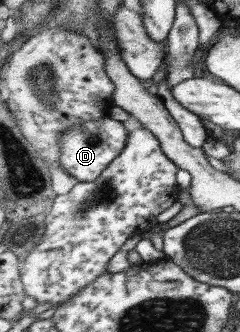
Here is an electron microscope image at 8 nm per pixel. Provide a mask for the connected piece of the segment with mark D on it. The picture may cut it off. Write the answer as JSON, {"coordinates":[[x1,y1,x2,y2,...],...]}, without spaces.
{"coordinates":[[108,116,83,120,67,126,59,134,57,143,61,146,59,163,62,170,72,175,77,182,93,181,119,154,127,141,127,131,121,122]]}

